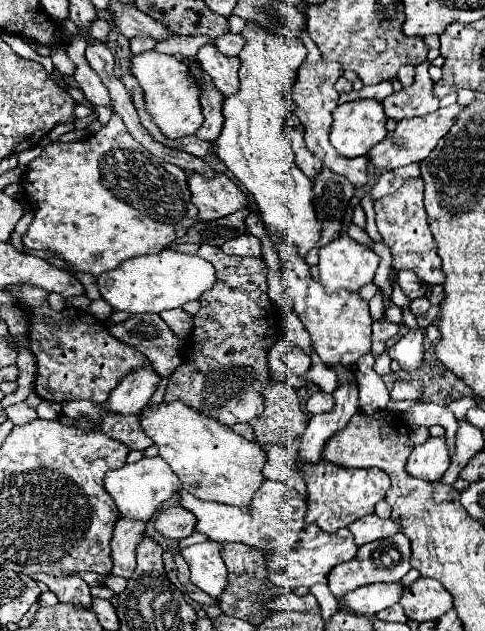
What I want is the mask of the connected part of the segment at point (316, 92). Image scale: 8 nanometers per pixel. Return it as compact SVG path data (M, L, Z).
M319 60L315 64L301 64L295 76L295 84L291 86L291 92L287 92L287 100L291 100L295 114L299 116L301 124L305 126L305 144L311 152L315 152L317 158L323 160L323 164L327 168L331 168L333 172L345 176L351 180L353 186L363 186L367 182L367 158L343 158L335 152L335 148L329 142L329 128L331 128L331 112L337 108L337 100L339 94L335 92L333 84L335 80L343 74L343 70L339 68L339 64L335 62L327 62L327 60Z

